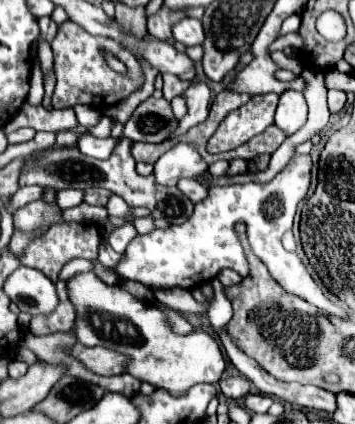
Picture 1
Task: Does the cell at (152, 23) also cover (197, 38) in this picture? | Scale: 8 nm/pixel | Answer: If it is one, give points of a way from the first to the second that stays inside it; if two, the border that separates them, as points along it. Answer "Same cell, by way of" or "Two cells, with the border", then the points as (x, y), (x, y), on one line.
Two cells, with the border (174, 41), (172, 33), (173, 26), (175, 24), (178, 24), (181, 20), (184, 20), (186, 17)

